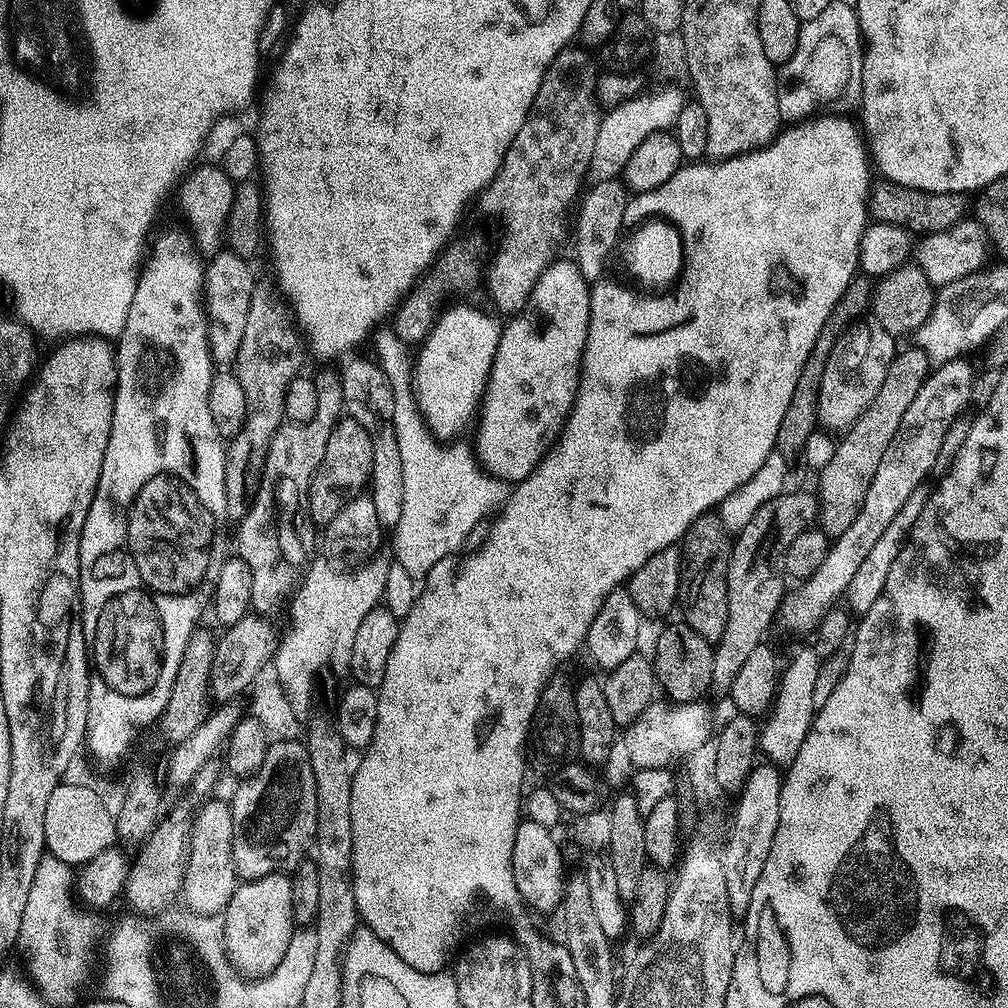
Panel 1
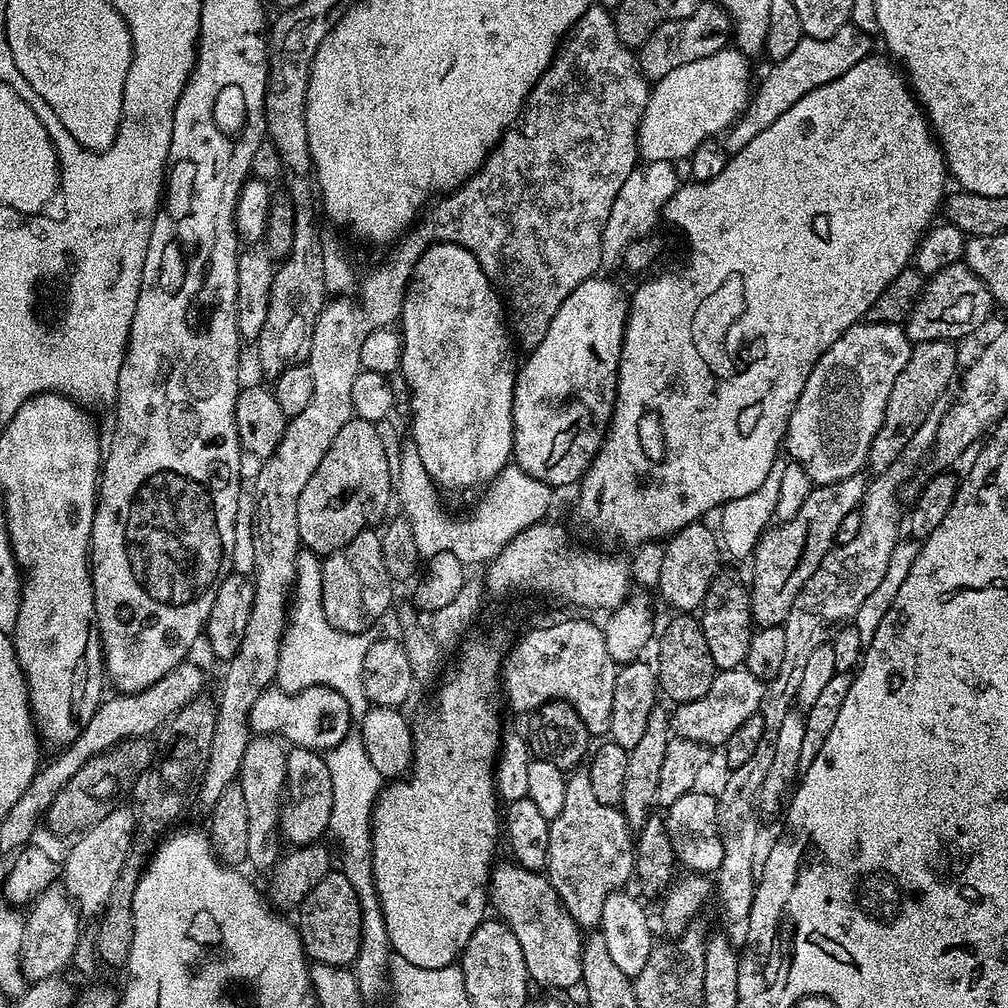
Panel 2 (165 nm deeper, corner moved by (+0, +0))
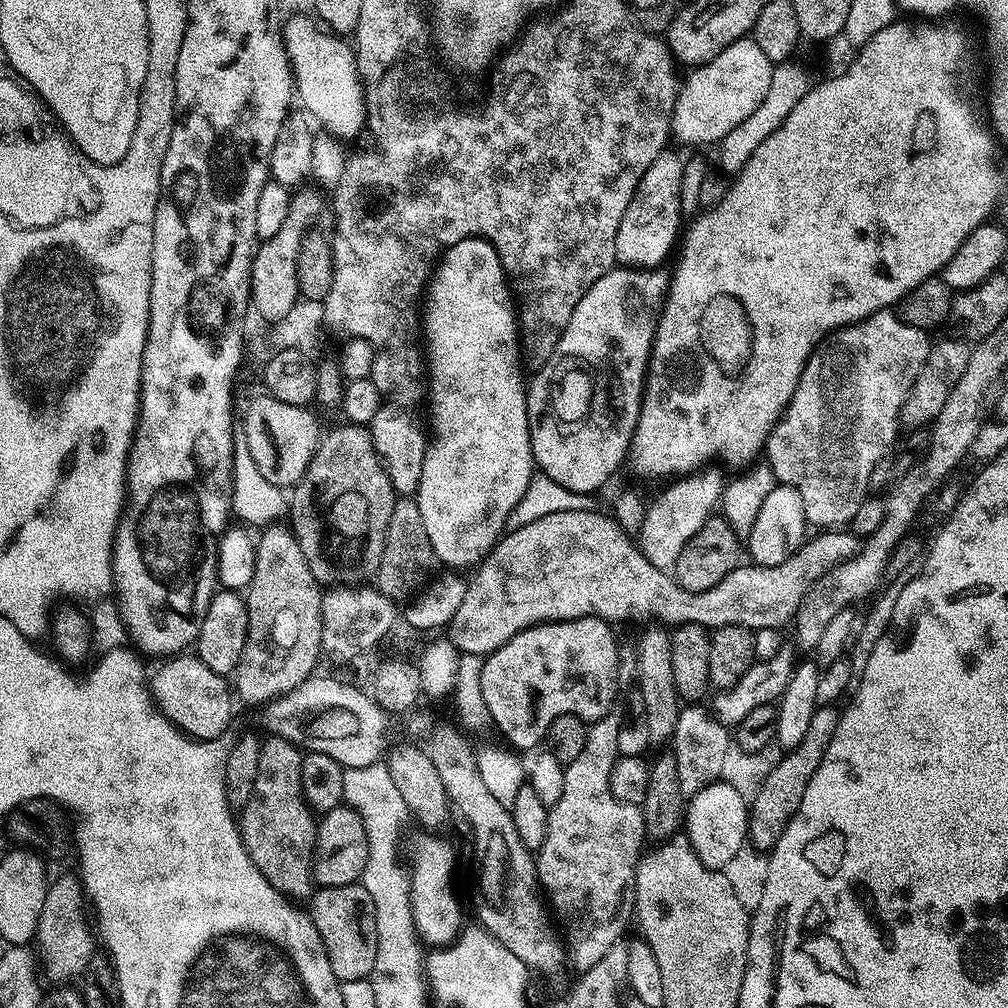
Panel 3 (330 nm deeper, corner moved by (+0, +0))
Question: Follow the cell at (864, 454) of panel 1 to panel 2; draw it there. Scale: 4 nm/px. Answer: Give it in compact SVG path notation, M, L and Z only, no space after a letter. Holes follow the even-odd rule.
M931 340L913 347L910 352L910 362L906 362L906 366L902 366L902 374L898 374L898 378L894 378L894 390L890 390L890 398L886 406L886 414L882 418L882 426L878 430L878 434L874 434L874 442L870 442L866 464L869 469L872 467L873 473L886 470L886 466L890 466L890 462L899 458L902 450L906 450L910 438L914 438L918 426L922 426L922 422L926 422L926 418L932 412L932 407L945 399L943 397L944 391L951 384L953 387L958 376L958 368L956 372L956 348L957 345L950 340Z

